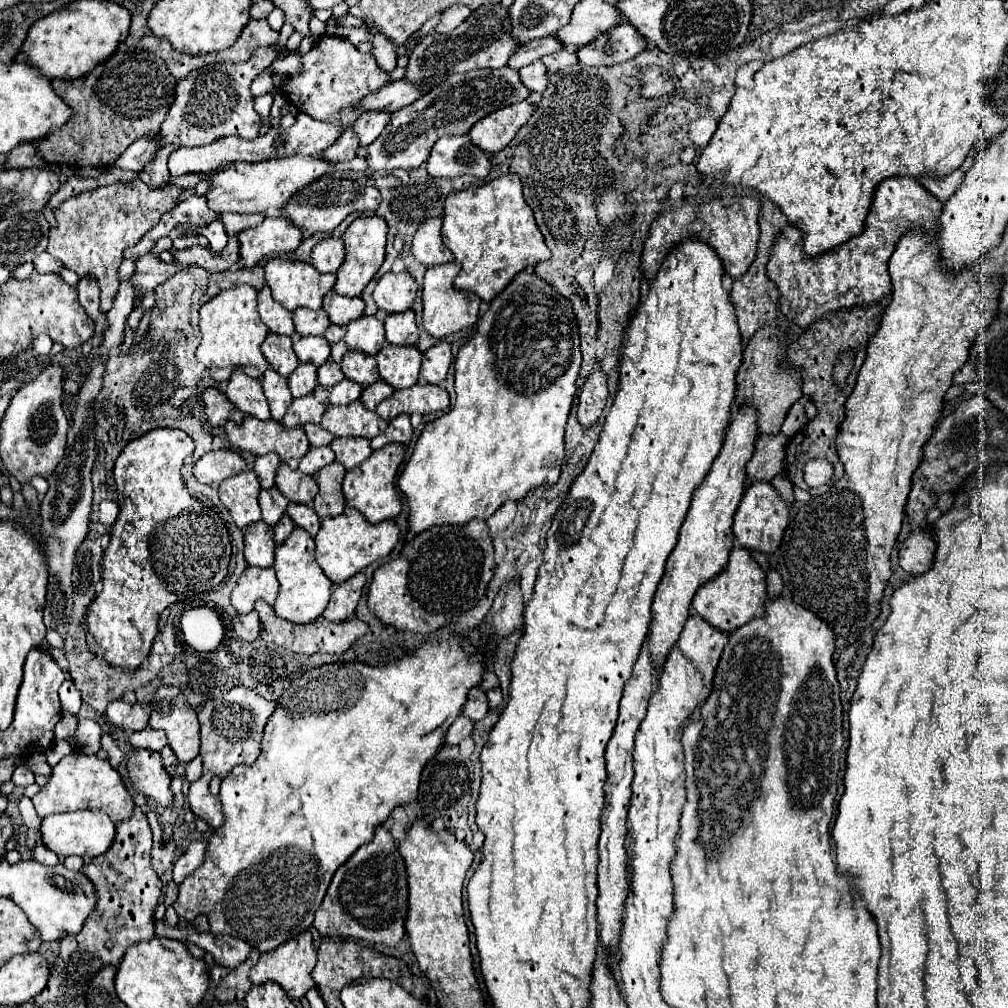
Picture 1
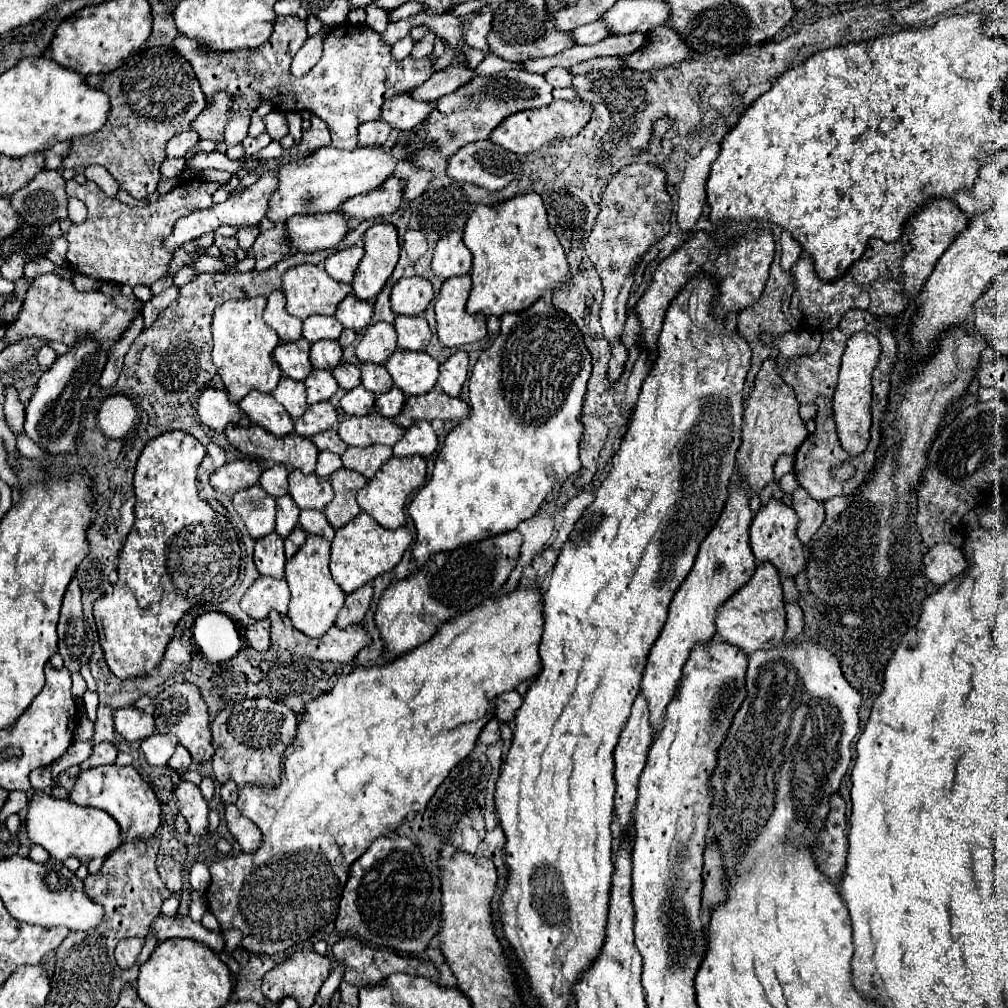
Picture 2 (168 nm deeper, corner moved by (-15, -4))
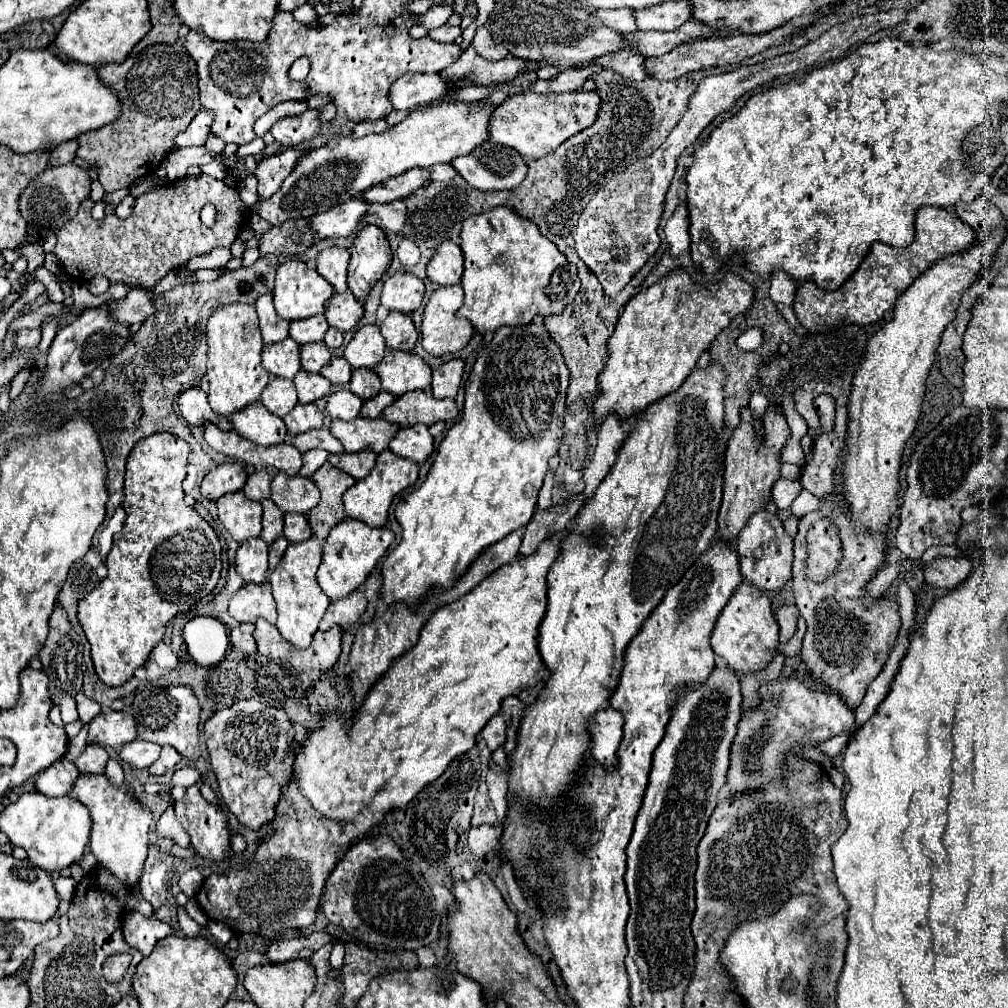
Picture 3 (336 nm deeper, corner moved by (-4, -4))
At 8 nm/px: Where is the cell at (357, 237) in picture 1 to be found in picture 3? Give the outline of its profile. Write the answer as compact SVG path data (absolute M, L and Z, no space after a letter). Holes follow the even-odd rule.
M365 225L351 245L347 285L357 301L365 301L371 287L391 265L391 247L385 231L377 225Z

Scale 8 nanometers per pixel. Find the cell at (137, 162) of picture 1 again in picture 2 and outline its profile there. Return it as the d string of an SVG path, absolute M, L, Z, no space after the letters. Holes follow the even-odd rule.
M196 131L180 133L180 135L176 135L168 141L166 153L168 153L168 157L184 157L186 151L190 151L198 141L200 141L200 137L198 137Z

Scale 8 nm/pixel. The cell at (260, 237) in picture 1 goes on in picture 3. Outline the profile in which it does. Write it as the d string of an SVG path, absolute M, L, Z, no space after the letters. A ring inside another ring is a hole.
M349 199L325 213L319 213L309 219L309 227L313 227L315 235L321 239L337 239L347 237L355 231L355 225L367 211L367 203L361 199Z

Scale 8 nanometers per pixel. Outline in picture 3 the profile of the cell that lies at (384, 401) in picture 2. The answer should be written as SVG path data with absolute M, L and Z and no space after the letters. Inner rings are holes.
M381 391L377 397L367 399L367 401L363 403L363 407L361 407L361 415L363 415L363 417L371 417L371 419L375 419L375 417L379 417L379 415L383 413L383 409L385 409L387 405L391 405L393 401L395 401L395 397L393 397L391 393Z

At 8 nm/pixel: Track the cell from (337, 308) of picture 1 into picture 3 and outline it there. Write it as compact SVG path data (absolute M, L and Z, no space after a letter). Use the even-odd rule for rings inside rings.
M351 291L335 293L325 305L325 317L331 327L339 331L349 331L357 325L363 315L363 305L353 297Z

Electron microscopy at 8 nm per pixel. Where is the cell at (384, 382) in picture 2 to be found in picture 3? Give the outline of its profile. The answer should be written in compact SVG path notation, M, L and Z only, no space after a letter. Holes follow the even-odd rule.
M353 369L351 377L351 391L361 399L371 399L381 391L381 381L373 369Z

